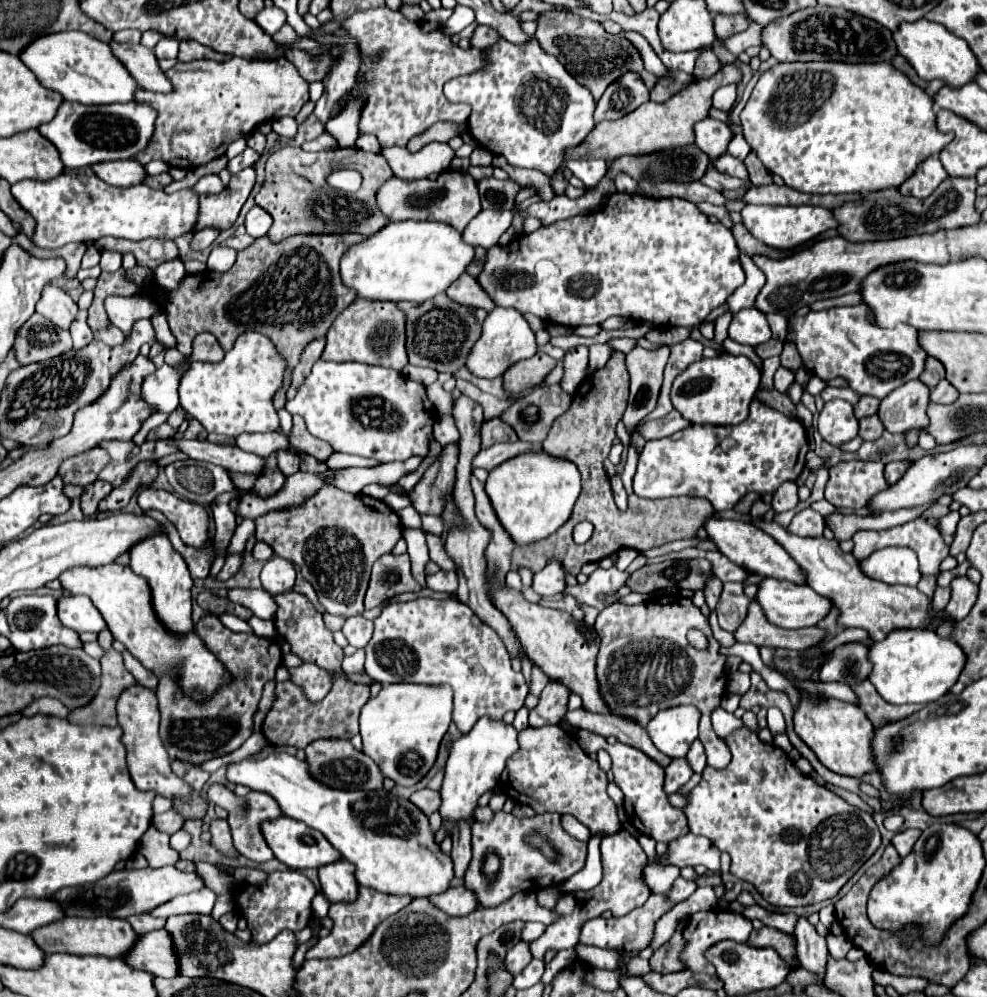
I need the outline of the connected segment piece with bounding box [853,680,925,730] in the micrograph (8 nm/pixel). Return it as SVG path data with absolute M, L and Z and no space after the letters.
M869 680L853 686L853 692L857 696L857 706L867 714L867 718L873 722L873 726L879 730L885 724L891 722L899 722L907 716L911 716L913 712L919 712L925 706L919 704L905 704L905 706L893 706L893 704L885 704L881 700L881 696L877 696L877 690L873 688L873 684L869 684Z

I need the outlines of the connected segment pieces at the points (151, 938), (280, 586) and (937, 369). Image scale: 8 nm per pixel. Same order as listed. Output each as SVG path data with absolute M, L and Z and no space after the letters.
M165 930L161 932L163 934L139 934L123 960L153 976L173 978L177 976L177 956L173 956L173 942L169 940L169 934Z
M273 556L265 562L261 572L261 584L269 594L281 594L287 590L293 590L295 584L295 566L293 562Z
M927 358L925 370L923 370L923 374L919 376L919 380L921 380L923 384L927 384L929 388L935 388L937 382L943 380L943 378L945 378L945 368L943 368L943 364L939 364L939 360Z

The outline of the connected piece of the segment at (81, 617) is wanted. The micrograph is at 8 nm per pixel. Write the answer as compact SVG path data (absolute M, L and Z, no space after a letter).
M61 596L59 598L59 620L73 628L75 632L95 632L107 628L107 622L99 614L99 610L93 606L93 602L87 596Z

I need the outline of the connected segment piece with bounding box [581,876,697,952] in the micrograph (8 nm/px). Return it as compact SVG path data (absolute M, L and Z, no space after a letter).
M677 878L671 886L669 892L665 894L651 894L649 900L641 906L635 908L631 914L623 916L623 918L593 918L589 920L583 928L581 928L581 942L583 944L593 944L599 948L611 948L611 950L623 950L623 952L639 952L643 948L649 948L653 936L655 936L655 922L667 914L675 904L687 900L693 892L697 890L695 882L685 880L685 878Z

